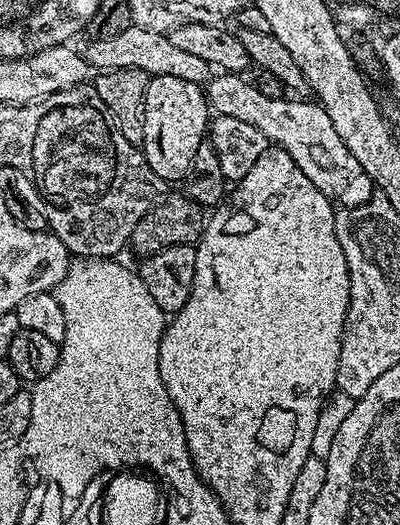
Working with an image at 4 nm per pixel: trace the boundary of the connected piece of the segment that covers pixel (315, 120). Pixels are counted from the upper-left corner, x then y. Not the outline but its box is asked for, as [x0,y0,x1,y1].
[205,73,375,207]

